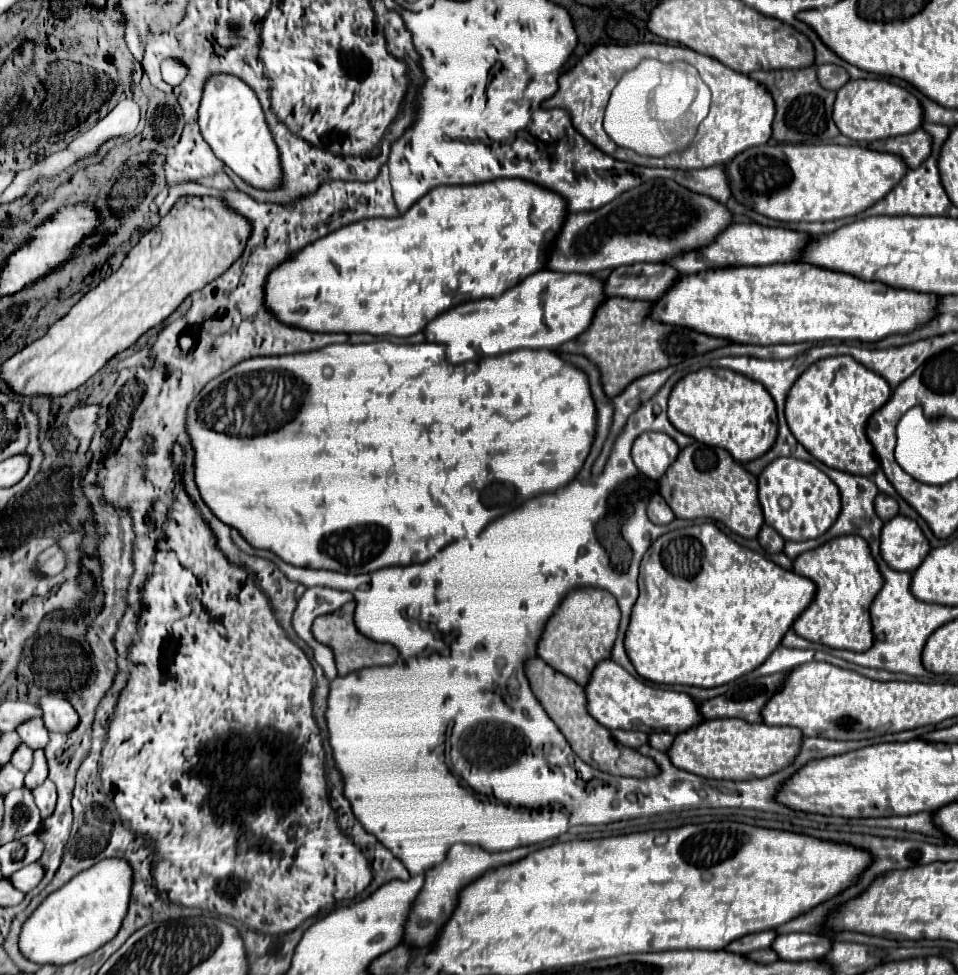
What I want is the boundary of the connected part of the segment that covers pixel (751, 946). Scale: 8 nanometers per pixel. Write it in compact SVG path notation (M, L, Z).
M764 931L764 933L752 933L746 937L740 937L736 941L732 941L732 945L728 945L730 953L752 953L756 949L766 949L772 945L776 933L774 931Z

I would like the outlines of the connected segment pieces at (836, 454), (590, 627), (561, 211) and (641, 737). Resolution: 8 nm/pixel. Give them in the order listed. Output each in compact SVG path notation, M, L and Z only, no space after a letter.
M848 355L824 357L804 369L786 397L786 421L800 445L824 465L852 475L872 475L878 459L864 425L892 395L884 377L872 373Z
M588 587L574 589L560 601L554 615L546 621L536 651L556 671L572 677L578 685L586 685L588 675L596 667L596 661L610 657L618 625L620 609L608 591Z
M496 179L488 183L478 185L458 185L458 187L436 187L430 193L426 193L416 205L412 205L404 215L398 217L376 217L376 219L362 219L354 221L350 225L344 225L330 235L306 245L300 249L300 253L292 253L290 261L284 261L284 265L278 265L274 273L268 273L268 281L264 287L264 305L268 305L270 313L284 321L286 325L308 329L316 333L370 333L370 335L394 335L394 337L410 337L418 331L422 331L434 317L438 317L442 311L456 307L464 301L476 301L482 297L498 297L506 289L520 283L524 277L542 271L544 259L548 255L548 249L552 247L552 241L556 239L556 233L560 231L560 225L566 217L566 201L556 195L554 191L548 191L544 187L538 187L530 181L522 179Z
M616 729L616 731L610 731L610 733L618 743L632 747L632 749L638 749L640 745L648 743L648 735L640 733L640 731L620 731L620 729Z

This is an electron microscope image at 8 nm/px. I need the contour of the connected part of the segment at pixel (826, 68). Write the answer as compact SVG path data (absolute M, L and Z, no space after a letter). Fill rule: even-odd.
M820 65L818 67L818 81L824 89L838 91L848 79L850 77L842 67L836 67L836 65Z

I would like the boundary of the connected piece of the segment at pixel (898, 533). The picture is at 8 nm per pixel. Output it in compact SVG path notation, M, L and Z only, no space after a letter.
M904 515L886 521L880 535L880 555L890 569L916 571L920 561L928 555L930 545L916 521Z

